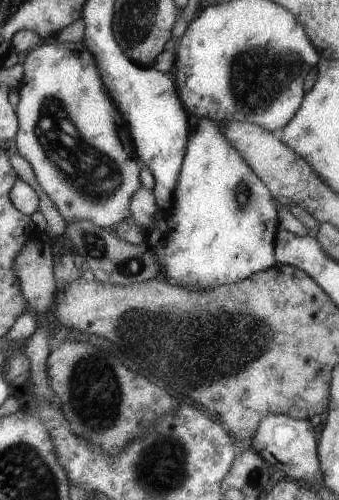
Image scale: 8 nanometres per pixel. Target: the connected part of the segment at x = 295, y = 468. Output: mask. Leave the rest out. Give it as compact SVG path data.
M266 414L258 422L258 428L249 438L251 448L271 469L282 470L292 480L302 480L308 484L320 482L320 468L316 456L314 428L308 419L293 419L285 414Z

